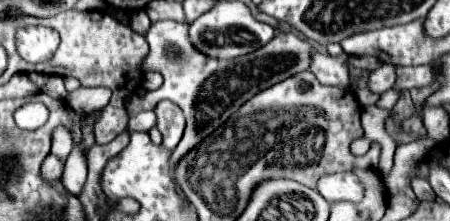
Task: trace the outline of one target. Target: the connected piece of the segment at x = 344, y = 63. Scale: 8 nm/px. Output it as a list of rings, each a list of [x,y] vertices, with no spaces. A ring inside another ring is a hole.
[[[314,53],[310,71],[324,85],[348,85],[348,75],[350,75],[348,73],[350,71],[348,59],[350,57],[346,53],[342,53],[340,57],[332,57],[332,55],[324,55],[324,53]]]

